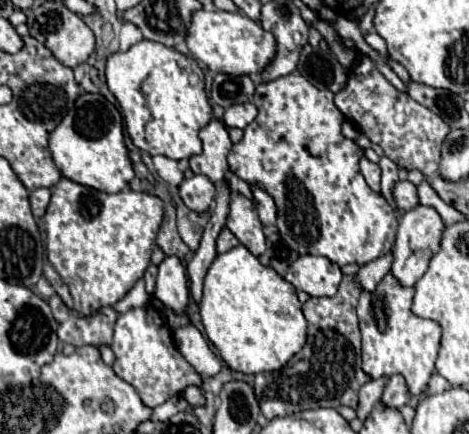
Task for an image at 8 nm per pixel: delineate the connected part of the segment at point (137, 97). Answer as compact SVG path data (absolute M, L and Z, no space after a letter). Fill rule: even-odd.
M139 41L133 47L129 47L125 53L117 51L107 59L105 77L109 91L115 95L115 99L121 105L123 119L127 125L127 133L135 147L141 151L153 155L165 155L169 159L185 159L191 155L197 155L201 151L201 139L197 137L199 129L205 127L211 121L211 105L205 97L205 85L203 85L203 71L197 67L193 59L187 55L165 47L163 43L155 41Z

